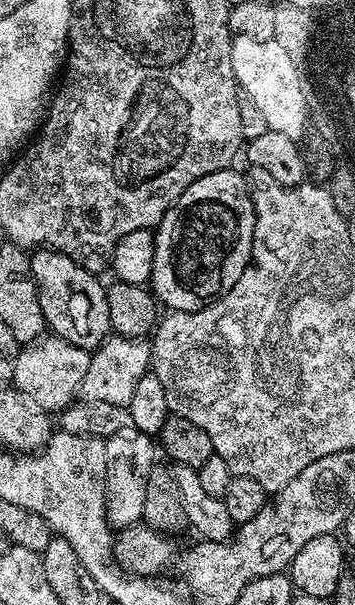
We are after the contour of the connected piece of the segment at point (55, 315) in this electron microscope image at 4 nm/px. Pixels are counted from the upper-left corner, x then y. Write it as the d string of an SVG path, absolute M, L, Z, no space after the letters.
M39 249L31 255L31 270L38 273L37 279L41 284L41 298L43 301L43 316L47 318L47 327L56 336L75 346L86 349L98 349L112 334L111 322L109 321L109 301L107 300L107 287L99 284L94 274L84 267L73 262L67 255L59 251Z

